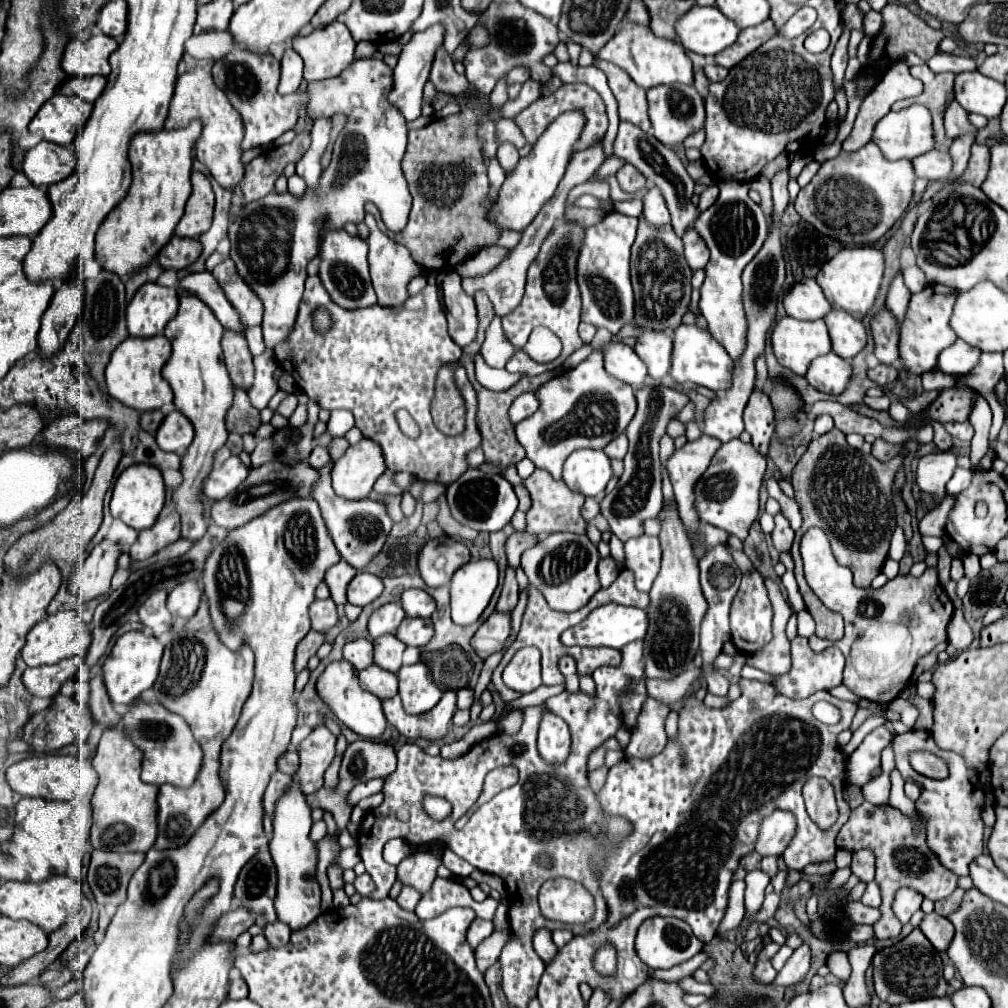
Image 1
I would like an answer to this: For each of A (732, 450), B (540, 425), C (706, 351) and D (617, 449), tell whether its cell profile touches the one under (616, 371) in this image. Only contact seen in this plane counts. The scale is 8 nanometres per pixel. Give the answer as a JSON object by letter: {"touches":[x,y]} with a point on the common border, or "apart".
{"A":"apart","B":{"touches":[610,374]},"C":"apart","D":"apart"}

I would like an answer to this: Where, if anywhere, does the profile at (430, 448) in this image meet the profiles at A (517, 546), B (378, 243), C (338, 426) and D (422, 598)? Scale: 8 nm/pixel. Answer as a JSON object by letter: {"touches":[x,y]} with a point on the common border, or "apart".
{"A":"apart","B":{"touches":[392,306]},"C":{"touches":[348,410]},"D":"apart"}

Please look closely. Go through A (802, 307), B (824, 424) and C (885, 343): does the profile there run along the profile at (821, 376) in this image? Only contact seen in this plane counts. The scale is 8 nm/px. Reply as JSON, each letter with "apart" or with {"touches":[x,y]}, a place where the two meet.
{"A":"apart","B":"apart","C":"apart"}

